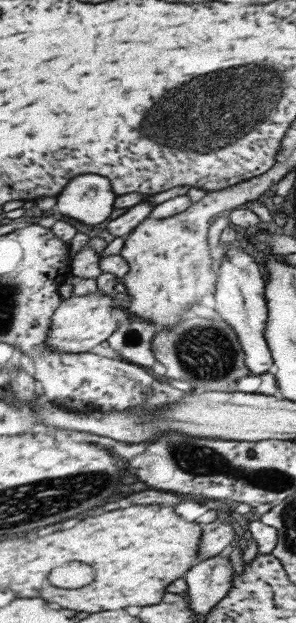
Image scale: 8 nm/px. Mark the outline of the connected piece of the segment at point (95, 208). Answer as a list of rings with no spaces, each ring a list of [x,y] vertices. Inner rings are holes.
[[[78,174],[58,194],[54,212],[61,212],[83,224],[101,224],[110,218],[115,197],[110,180],[105,175]]]

